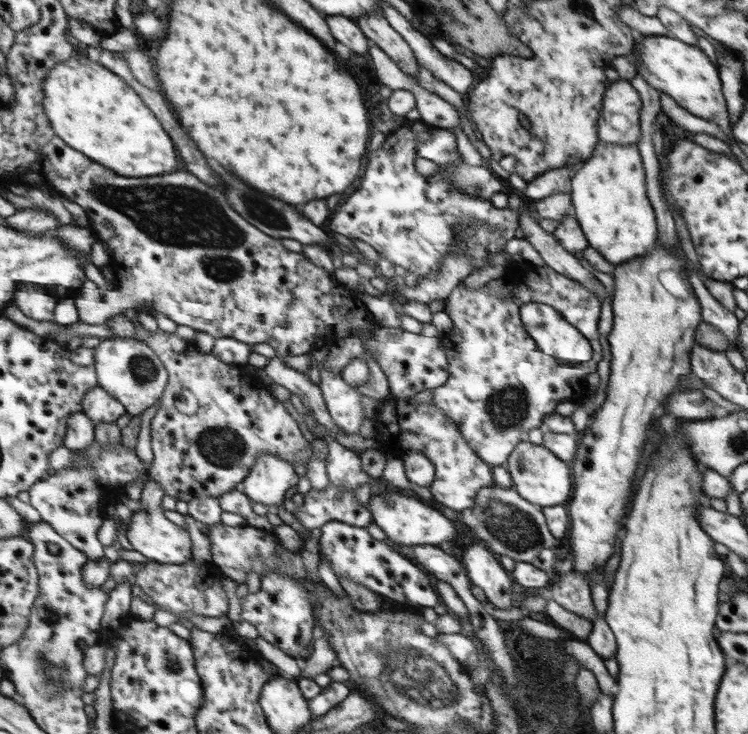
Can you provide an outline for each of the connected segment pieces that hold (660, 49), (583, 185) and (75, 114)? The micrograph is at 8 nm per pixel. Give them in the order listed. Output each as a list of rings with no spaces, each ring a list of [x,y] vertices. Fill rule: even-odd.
[[[644,36],[640,44],[640,62],[636,64],[636,72],[658,92],[672,96],[682,108],[690,110],[700,118],[715,122],[725,133],[730,133],[732,124],[729,121],[727,102],[724,102],[720,90],[718,70],[710,62],[710,58],[700,49],[677,37]]]
[[[598,142],[598,152],[582,164],[570,182],[574,218],[577,220],[589,246],[597,248],[612,264],[619,265],[650,254],[656,247],[658,228],[654,210],[646,198],[646,172],[637,144],[614,144]]]
[[[76,54],[51,70],[45,89],[47,115],[50,116],[55,131],[72,148],[86,153],[86,156],[99,164],[130,178],[161,176],[178,171],[180,154],[168,130],[162,126],[162,122],[144,102],[144,98],[122,76],[118,76],[102,63],[93,62],[89,57]]]

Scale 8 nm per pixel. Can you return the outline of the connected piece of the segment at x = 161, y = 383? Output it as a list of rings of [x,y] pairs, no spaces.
[[[116,337],[101,341],[95,349],[99,384],[118,397],[130,413],[144,414],[154,404],[162,402],[170,382],[169,369],[145,340]]]

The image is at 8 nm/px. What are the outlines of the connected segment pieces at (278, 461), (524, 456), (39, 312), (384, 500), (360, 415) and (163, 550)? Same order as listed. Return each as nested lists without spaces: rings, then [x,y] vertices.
[[[265,452],[259,456],[258,464],[239,489],[249,493],[255,502],[262,502],[274,510],[285,504],[298,484],[300,474],[294,464],[281,456]]]
[[[523,440],[518,443],[506,464],[510,472],[513,487],[526,500],[538,506],[558,506],[566,502],[572,494],[572,476],[568,462],[564,464],[555,453],[544,445],[537,445]]]
[[[33,283],[21,284],[21,288],[18,288],[18,293],[16,293],[16,299],[14,299],[14,303],[18,304],[19,308],[30,318],[46,322],[55,320],[59,302],[59,297],[48,294]]]
[[[390,492],[390,494],[384,494],[384,496],[372,496],[369,503],[369,510],[374,522],[395,544],[408,547],[423,544],[441,547],[442,542],[448,542],[448,540],[456,538],[455,522],[452,522],[452,519],[448,520],[444,514],[440,514],[440,511],[422,504],[416,498],[408,498],[408,496],[400,496],[396,492]]]
[[[327,370],[320,371],[320,374],[319,387],[333,423],[346,435],[358,434],[362,421],[366,418],[360,405],[362,394],[349,385],[341,375],[336,376]]]
[[[150,480],[145,485],[142,498],[140,498],[142,507],[145,508],[142,512],[145,513],[143,516],[135,515],[132,518],[127,536],[133,548],[149,559],[158,563],[181,565],[188,563],[194,556],[194,542],[192,542],[192,536],[190,536],[188,528],[176,524],[162,512],[167,495],[165,488],[158,481]]]

